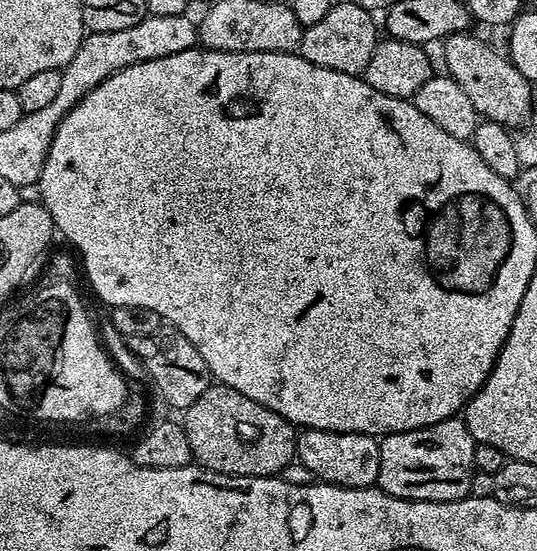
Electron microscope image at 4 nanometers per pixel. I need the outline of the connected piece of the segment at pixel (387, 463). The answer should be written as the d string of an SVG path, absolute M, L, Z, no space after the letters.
M459 416L422 427L414 431L390 433L380 441L382 463L378 463L376 485L383 493L407 501L457 501L470 494L472 474L477 472L474 463L474 451L478 442L470 435L466 423Z

